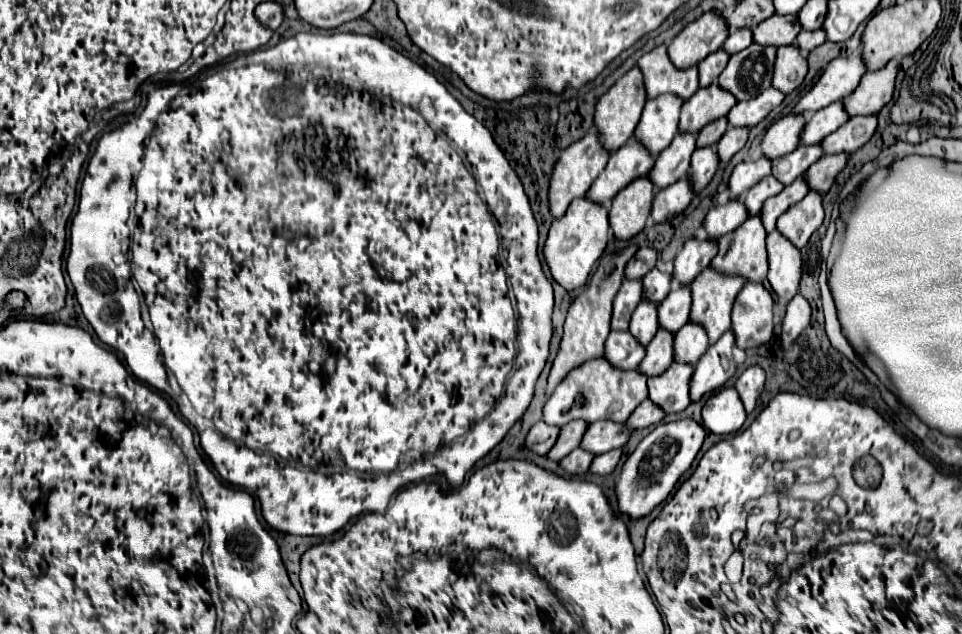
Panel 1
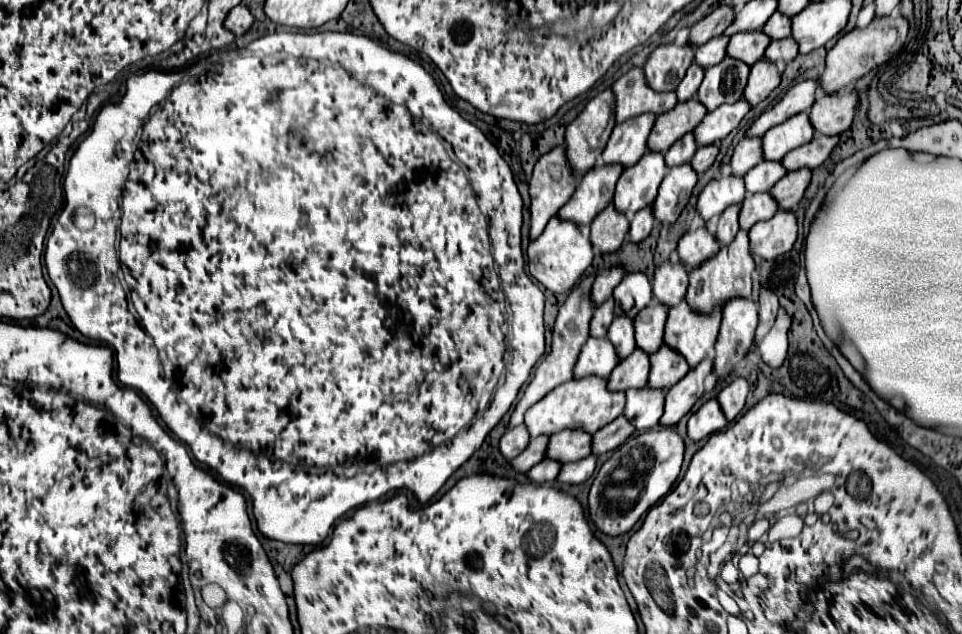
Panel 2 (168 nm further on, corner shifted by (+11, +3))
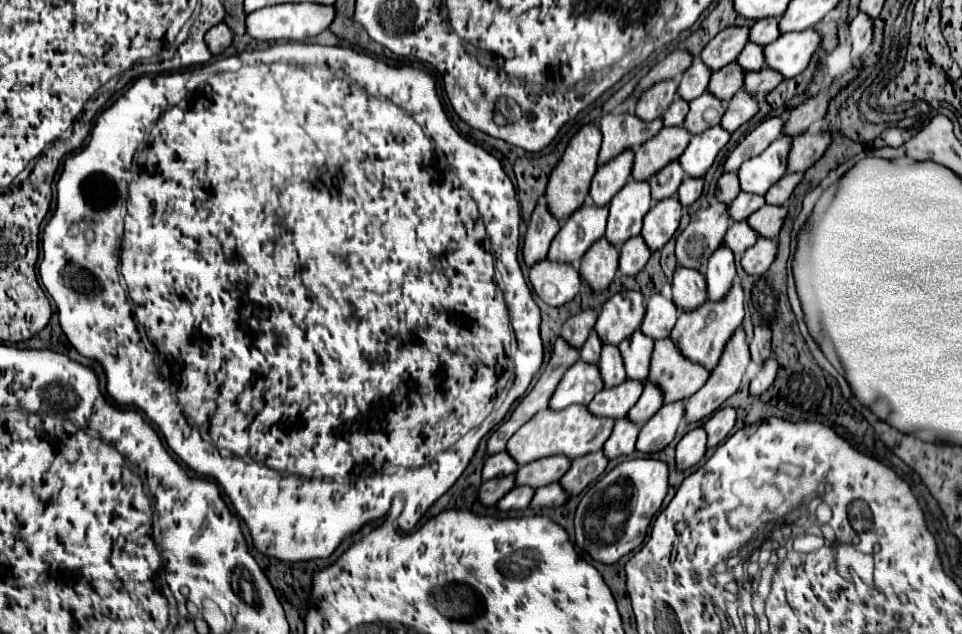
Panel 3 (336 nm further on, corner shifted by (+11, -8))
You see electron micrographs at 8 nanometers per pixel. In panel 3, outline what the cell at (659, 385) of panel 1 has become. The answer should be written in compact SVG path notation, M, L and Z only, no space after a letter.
M619 418L615 422L613 434L609 436L609 440L603 446L607 458L617 458L617 456L631 454L635 450L635 442L637 442L639 430L641 430L639 424L629 422L629 418Z

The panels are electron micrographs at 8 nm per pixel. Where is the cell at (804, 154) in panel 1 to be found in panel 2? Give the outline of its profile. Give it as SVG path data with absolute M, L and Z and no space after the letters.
M779 161L777 163L759 163L743 177L745 189L749 195L769 191L783 175L785 175L785 169L781 167Z

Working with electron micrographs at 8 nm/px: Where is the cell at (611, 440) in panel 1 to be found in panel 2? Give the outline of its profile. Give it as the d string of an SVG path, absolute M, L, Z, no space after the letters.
M561 431L561 435L551 435L545 451L545 459L555 459L559 463L579 461L589 457L591 435L581 435L581 431Z

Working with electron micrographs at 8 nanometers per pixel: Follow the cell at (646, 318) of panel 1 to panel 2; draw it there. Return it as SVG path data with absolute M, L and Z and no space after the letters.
M615 317L611 327L609 327L609 333L607 333L607 339L613 343L615 351L617 351L617 357L619 359L625 359L629 357L629 353L635 351L635 343L633 343L633 319L621 319L621 317Z

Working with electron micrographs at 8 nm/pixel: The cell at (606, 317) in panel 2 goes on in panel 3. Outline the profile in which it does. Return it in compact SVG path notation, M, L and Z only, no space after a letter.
M593 330L591 334L589 334L589 338L587 338L587 342L583 344L583 348L581 348L581 360L583 362L593 362L593 364L597 364L597 358L599 358L599 354L601 354L601 340L597 338L597 332Z

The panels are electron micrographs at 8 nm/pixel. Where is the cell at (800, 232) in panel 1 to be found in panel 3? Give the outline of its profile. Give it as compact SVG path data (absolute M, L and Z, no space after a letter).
M759 238L757 244L745 252L741 266L747 274L759 276L759 274L765 274L765 270L769 270L775 256L777 256L777 240Z

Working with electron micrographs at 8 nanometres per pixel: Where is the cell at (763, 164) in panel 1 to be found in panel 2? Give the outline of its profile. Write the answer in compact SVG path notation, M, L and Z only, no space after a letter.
M733 175L721 181L713 179L705 185L705 189L697 199L697 213L707 225L711 217L721 215L727 207L735 203L741 203L743 197L745 197L745 185L741 183L741 179L733 179Z

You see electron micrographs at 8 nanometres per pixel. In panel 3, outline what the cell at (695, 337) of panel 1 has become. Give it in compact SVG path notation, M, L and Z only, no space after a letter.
M647 382L645 390L639 398L639 402L629 410L629 418L637 424L645 424L659 408L663 406L663 394L661 394L661 386L657 386L655 382Z

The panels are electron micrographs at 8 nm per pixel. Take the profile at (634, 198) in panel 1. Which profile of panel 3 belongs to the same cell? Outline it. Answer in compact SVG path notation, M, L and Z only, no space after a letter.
M605 238L597 240L581 258L581 278L585 278L585 282L595 290L607 288L619 266L617 258L619 258L617 246L613 246Z

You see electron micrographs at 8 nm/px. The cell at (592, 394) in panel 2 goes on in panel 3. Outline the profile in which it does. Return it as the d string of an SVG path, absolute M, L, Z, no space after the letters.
M567 406L565 410L541 410L541 414L535 414L513 438L507 442L507 452L517 460L519 466L525 466L533 460L565 454L569 458L579 458L583 454L595 452L603 448L603 442L613 432L613 418L597 418L595 414L589 414L587 406Z

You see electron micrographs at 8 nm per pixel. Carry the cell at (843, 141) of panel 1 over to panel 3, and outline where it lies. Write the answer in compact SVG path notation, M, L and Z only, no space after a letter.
M785 172L785 176L781 180L777 180L769 188L769 194L765 194L767 204L787 204L791 192L803 180L803 176L805 176L805 172L801 172L801 174L789 174L789 172Z

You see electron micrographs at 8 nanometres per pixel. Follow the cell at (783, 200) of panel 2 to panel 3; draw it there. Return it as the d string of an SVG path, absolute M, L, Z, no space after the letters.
M765 204L757 212L749 216L749 226L759 232L759 236L765 238L777 238L779 230L785 222L787 216L787 206L769 206Z

